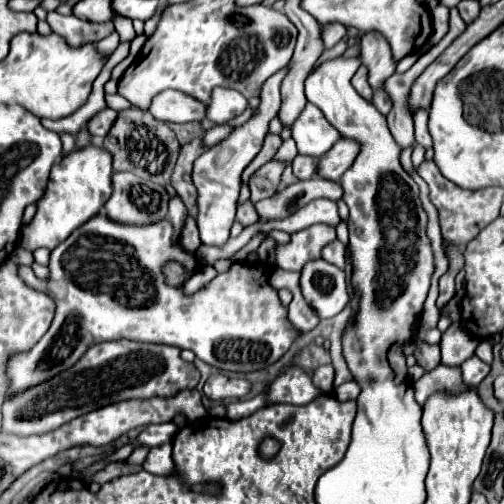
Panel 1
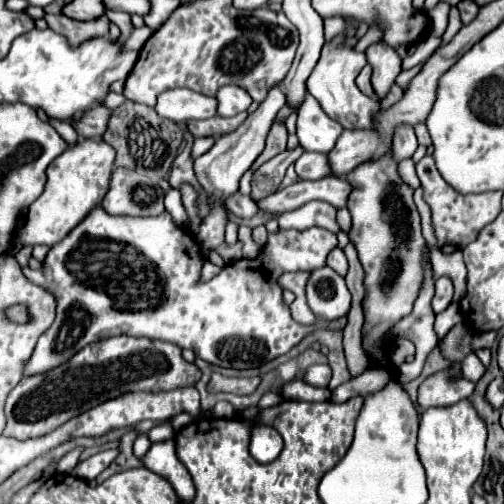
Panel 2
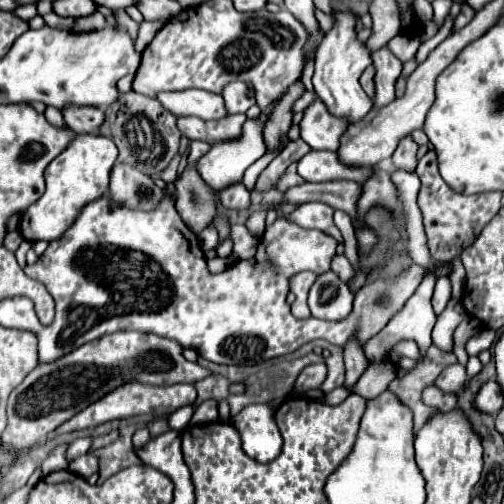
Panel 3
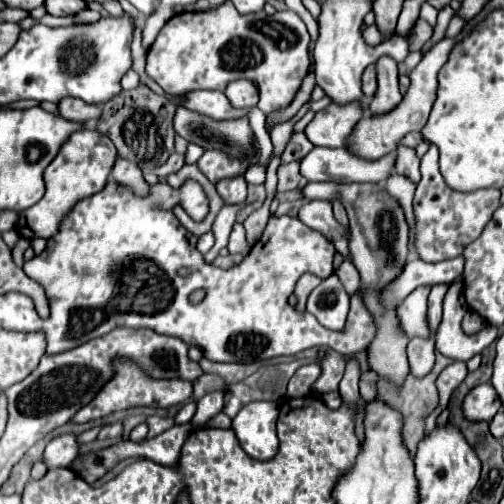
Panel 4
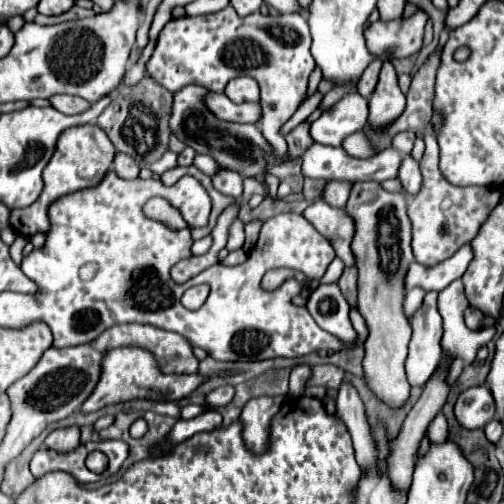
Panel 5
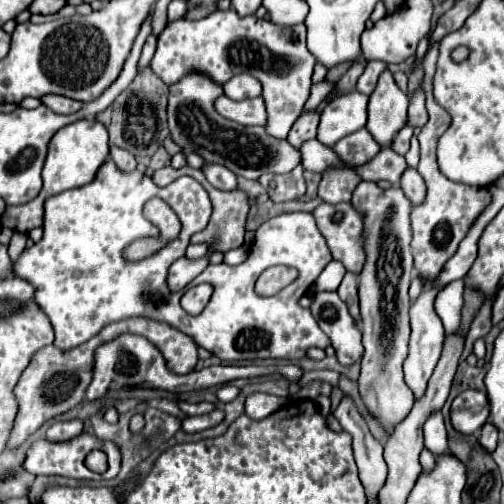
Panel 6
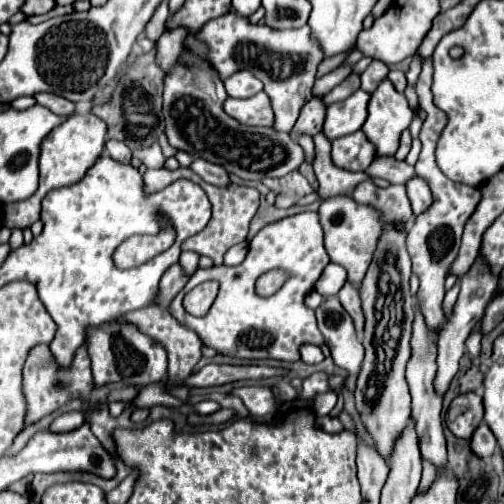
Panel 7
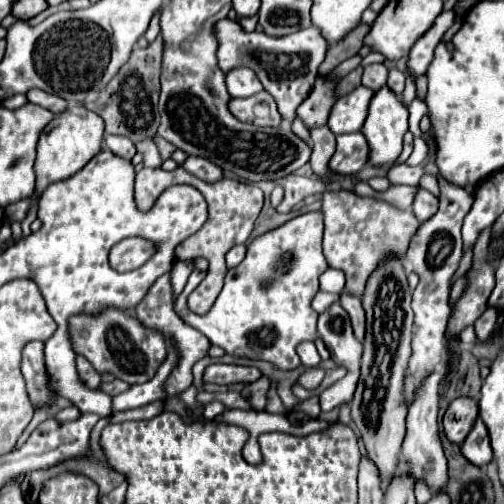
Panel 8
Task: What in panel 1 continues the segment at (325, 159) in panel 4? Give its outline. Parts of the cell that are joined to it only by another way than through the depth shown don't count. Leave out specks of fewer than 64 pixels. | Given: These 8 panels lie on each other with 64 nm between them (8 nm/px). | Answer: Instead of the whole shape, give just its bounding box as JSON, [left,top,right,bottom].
[292,156,316,180]

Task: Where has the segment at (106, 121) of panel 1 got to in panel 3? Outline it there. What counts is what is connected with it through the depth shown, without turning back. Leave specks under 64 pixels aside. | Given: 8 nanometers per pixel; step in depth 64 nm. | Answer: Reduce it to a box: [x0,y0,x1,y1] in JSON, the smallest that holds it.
[64,106,104,134]

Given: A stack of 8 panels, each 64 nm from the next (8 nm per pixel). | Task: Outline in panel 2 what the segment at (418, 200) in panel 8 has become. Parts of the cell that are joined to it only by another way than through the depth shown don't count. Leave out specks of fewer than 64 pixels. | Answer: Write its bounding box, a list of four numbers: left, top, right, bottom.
[392,124,418,160]

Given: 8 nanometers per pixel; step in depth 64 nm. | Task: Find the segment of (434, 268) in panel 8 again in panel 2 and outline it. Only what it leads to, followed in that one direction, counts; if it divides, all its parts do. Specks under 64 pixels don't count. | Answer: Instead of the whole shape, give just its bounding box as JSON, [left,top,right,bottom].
[416,156,502,254]

